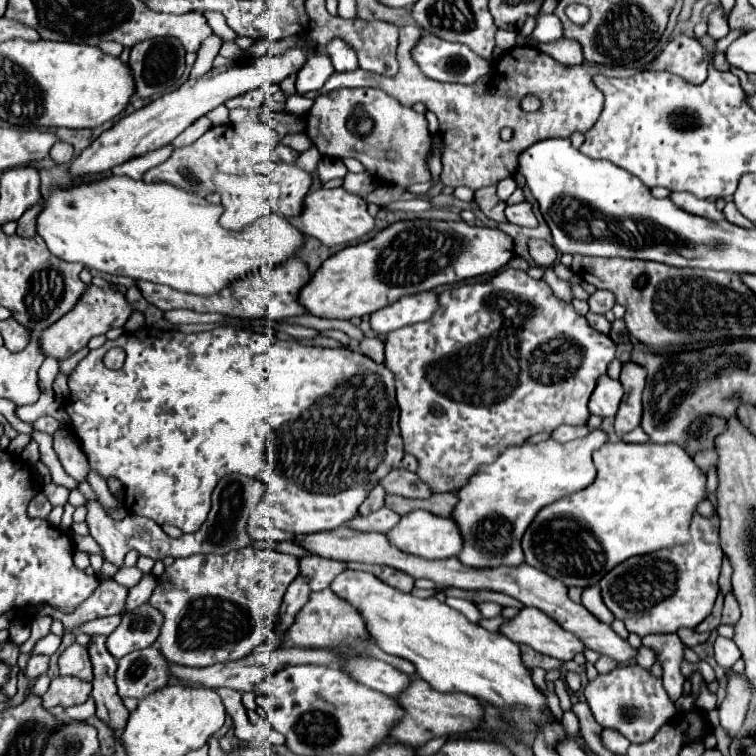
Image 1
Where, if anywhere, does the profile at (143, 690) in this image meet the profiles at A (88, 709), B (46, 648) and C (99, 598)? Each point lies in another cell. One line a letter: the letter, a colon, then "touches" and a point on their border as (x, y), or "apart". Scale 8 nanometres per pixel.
A: apart
B: apart
C: apart

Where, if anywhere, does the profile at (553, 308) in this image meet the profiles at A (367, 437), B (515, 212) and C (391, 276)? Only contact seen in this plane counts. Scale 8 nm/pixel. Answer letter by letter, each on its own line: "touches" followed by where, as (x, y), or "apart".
A: touches (397, 405)
B: apart
C: touches (498, 270)

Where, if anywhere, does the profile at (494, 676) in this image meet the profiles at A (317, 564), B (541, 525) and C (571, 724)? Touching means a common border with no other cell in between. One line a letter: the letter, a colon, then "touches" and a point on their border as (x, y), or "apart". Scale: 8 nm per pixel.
A: touches (338, 575)
B: apart
C: touches (564, 730)

